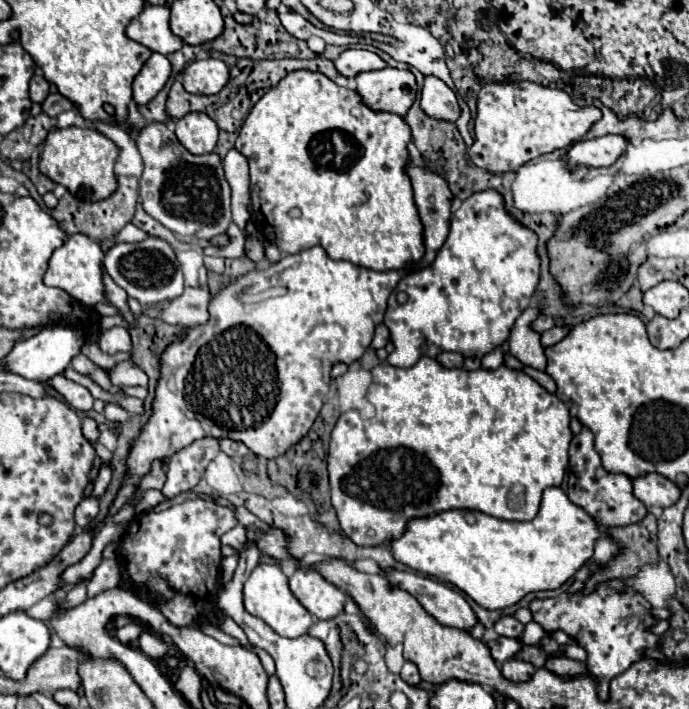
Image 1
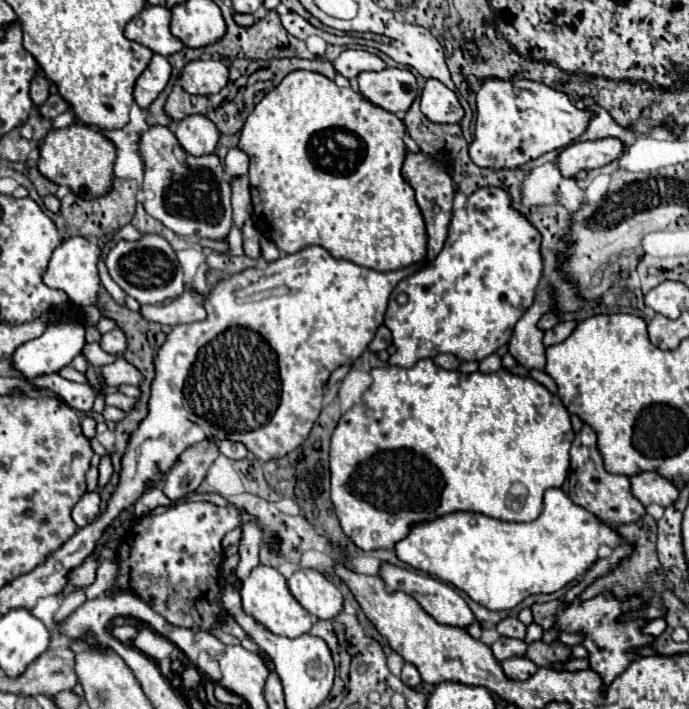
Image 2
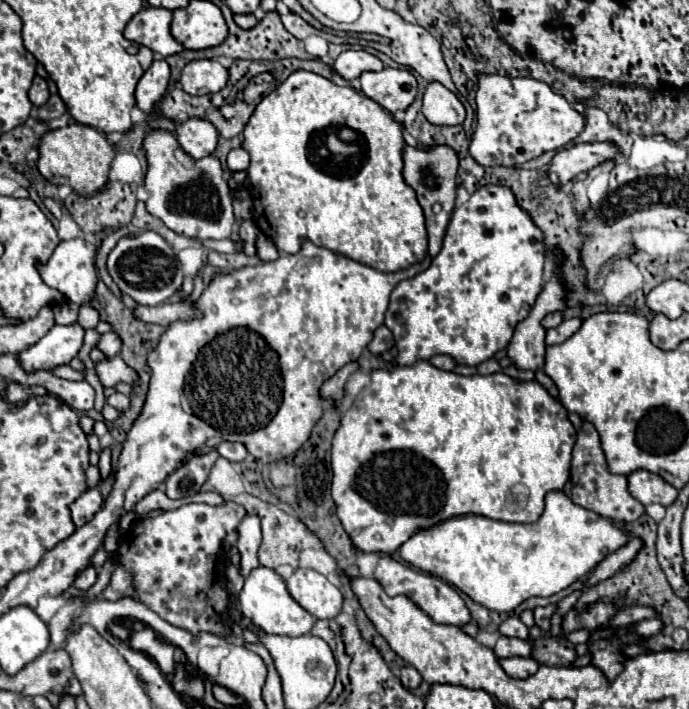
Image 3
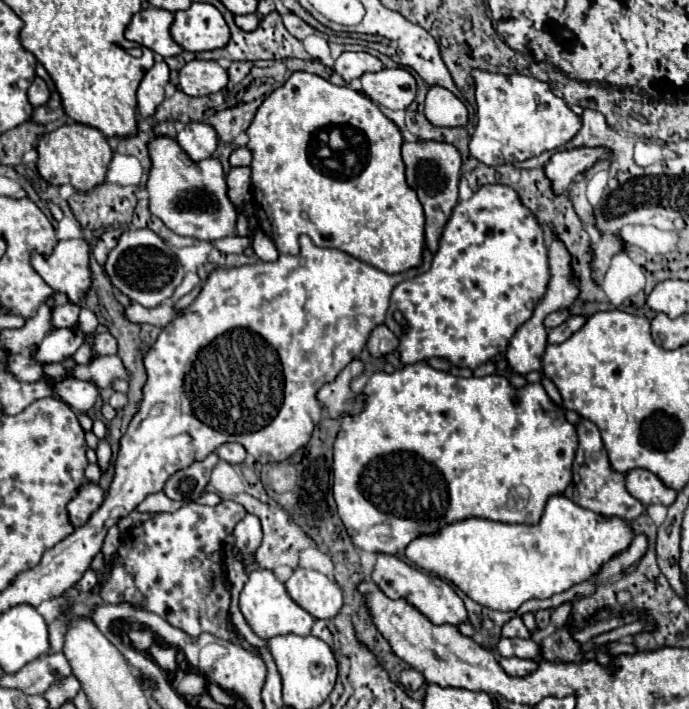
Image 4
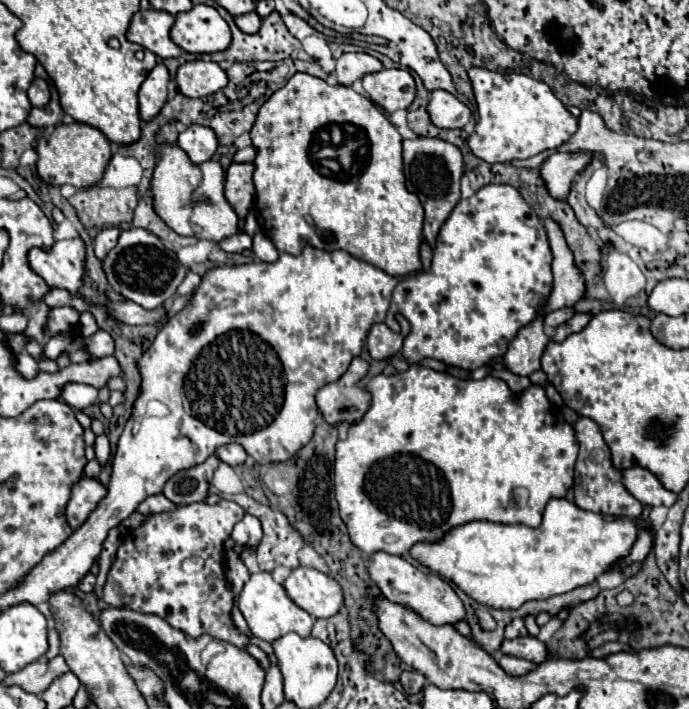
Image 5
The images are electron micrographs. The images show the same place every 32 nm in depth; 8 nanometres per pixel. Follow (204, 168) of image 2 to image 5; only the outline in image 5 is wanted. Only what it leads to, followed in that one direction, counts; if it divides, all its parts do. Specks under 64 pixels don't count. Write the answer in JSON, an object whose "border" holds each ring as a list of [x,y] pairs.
{"border":[[[160,144],[156,148],[156,170],[152,178],[152,198],[158,216],[180,236],[208,238],[222,242],[240,232],[238,216],[224,198],[224,170],[218,162],[192,164],[176,144]]]}

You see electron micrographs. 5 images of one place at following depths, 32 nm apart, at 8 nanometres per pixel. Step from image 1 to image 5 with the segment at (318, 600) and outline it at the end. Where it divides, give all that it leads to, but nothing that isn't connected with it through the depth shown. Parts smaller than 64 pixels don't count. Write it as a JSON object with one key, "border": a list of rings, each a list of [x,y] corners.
{"border":[[[294,568],[284,580],[284,590],[294,604],[314,618],[330,618],[342,606],[342,588],[316,568]]]}

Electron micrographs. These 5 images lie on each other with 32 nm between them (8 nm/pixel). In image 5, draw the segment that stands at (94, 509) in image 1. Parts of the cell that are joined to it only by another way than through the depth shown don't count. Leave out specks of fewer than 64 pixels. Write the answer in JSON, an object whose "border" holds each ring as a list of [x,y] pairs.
{"border":[[[82,476],[74,486],[72,486],[72,496],[66,506],[66,522],[72,530],[78,530],[88,514],[98,506],[98,502],[106,496],[106,486],[96,480]]]}

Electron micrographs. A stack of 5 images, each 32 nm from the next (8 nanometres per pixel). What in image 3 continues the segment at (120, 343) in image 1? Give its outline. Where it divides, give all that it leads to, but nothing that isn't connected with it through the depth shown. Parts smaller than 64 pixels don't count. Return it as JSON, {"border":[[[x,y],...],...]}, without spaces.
{"border":[[[114,332],[102,334],[102,354],[116,356],[120,352],[120,340],[116,340]]]}

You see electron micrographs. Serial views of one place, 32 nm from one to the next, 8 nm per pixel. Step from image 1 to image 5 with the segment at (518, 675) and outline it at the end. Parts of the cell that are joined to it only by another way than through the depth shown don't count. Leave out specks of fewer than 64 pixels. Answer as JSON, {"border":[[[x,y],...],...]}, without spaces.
{"border":[[[502,654],[498,658],[498,664],[510,676],[524,676],[524,674],[528,674],[536,668],[536,664],[532,664],[530,660],[524,660],[524,658],[518,658],[518,656],[508,656],[508,654]]]}

